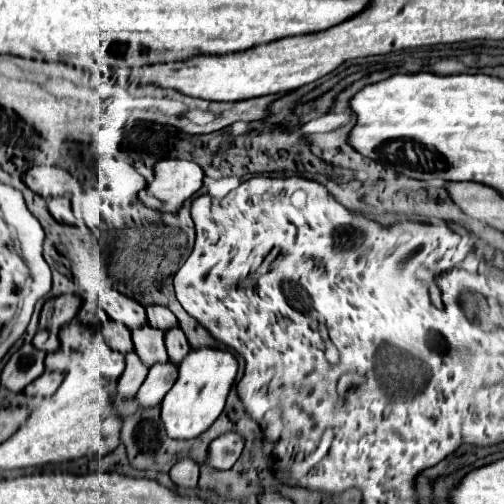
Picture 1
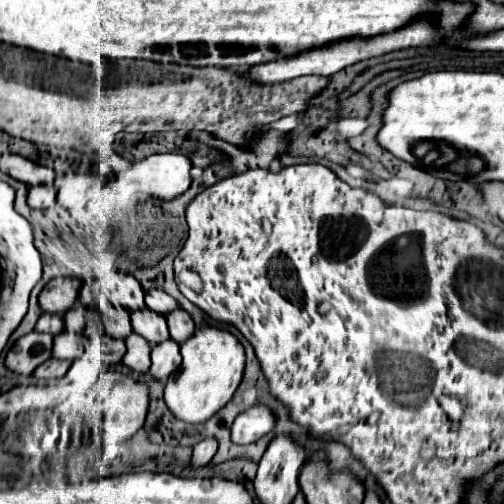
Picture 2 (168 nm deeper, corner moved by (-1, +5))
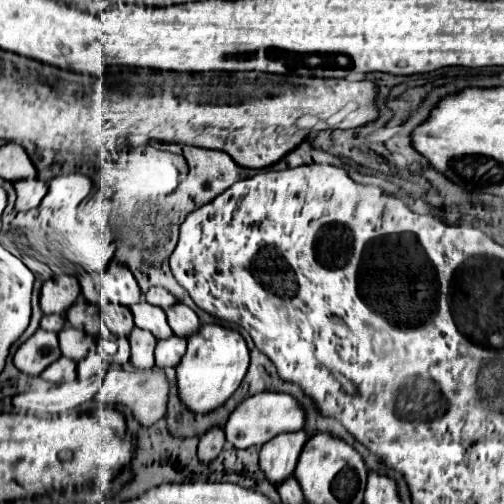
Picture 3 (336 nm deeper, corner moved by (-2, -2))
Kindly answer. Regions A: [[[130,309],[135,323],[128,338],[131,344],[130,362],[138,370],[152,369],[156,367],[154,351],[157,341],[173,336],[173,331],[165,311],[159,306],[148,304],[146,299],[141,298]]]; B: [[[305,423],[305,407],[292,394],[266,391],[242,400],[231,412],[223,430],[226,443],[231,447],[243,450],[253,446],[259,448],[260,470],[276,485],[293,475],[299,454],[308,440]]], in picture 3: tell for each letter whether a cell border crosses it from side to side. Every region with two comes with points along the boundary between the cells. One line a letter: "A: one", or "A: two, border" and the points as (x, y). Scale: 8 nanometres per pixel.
A: two, border (135, 327), (146, 329), (158, 340)
B: two, border (303, 429), (281, 431), (268, 439), (259, 448)

